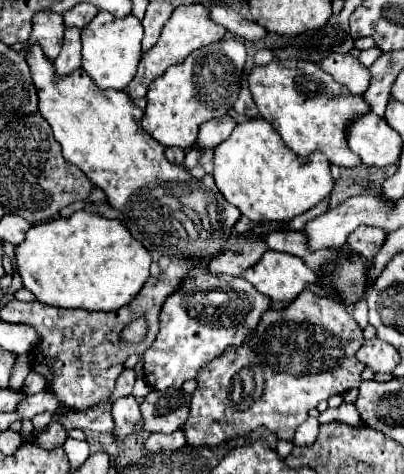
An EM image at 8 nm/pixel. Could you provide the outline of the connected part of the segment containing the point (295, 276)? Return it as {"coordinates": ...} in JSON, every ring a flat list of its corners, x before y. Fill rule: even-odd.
{"coordinates":[[269,250,243,274,243,278,275,302,291,302,305,284,317,280,317,274,293,254]]}

